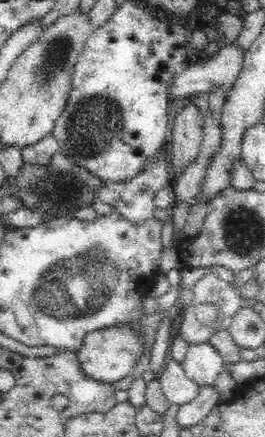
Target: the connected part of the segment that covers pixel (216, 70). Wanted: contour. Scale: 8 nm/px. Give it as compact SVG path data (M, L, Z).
M238 41L227 42L208 60L186 66L181 73L174 74L170 84L170 104L176 108L182 101L201 92L214 92L216 88L229 91L242 72L246 53Z

